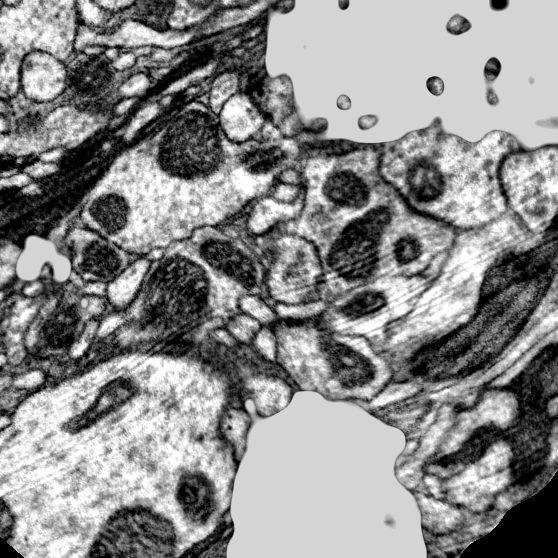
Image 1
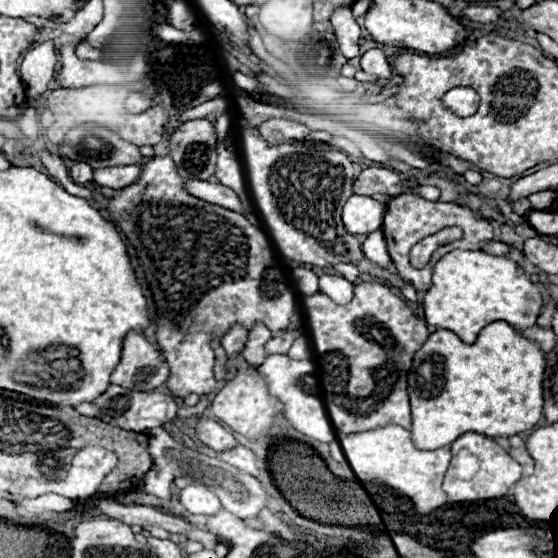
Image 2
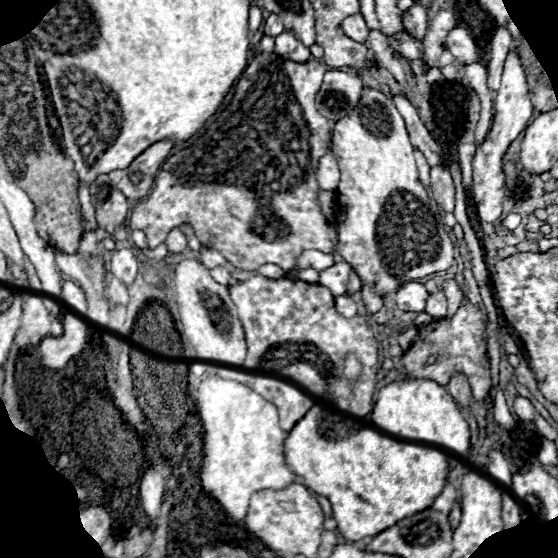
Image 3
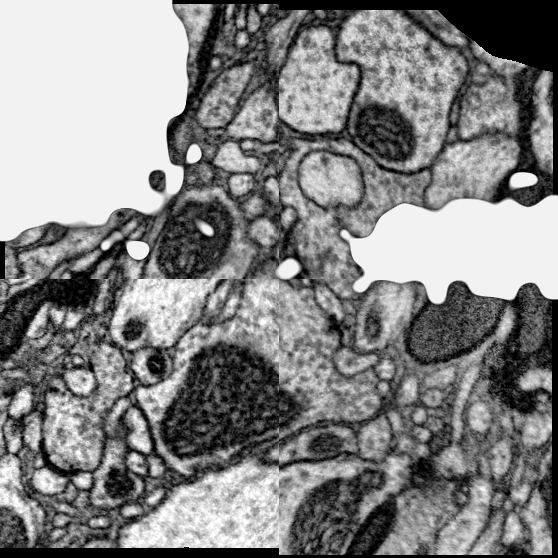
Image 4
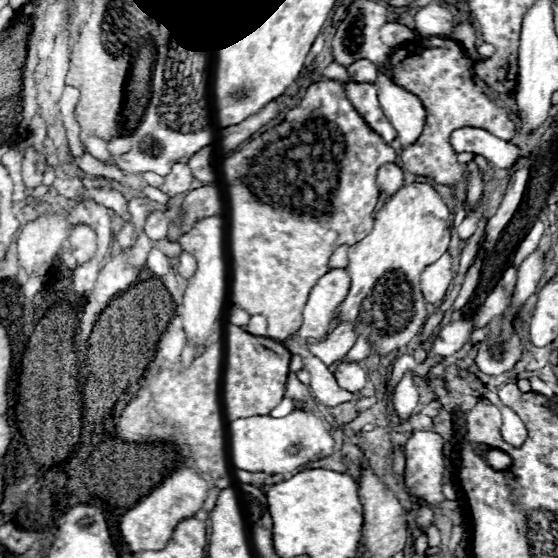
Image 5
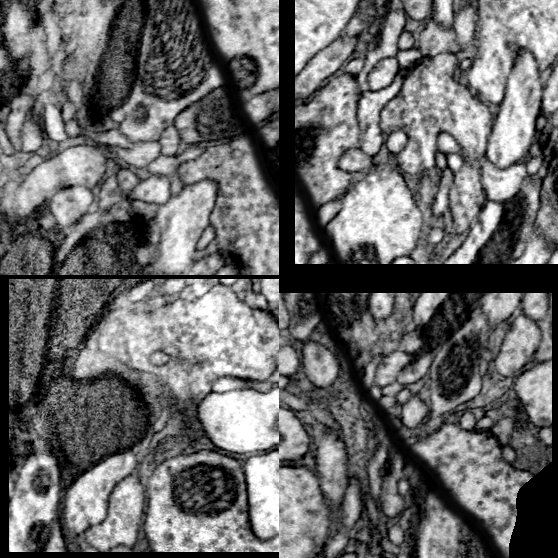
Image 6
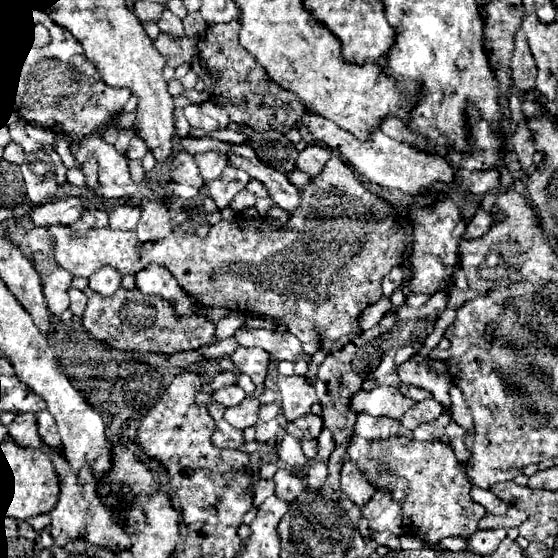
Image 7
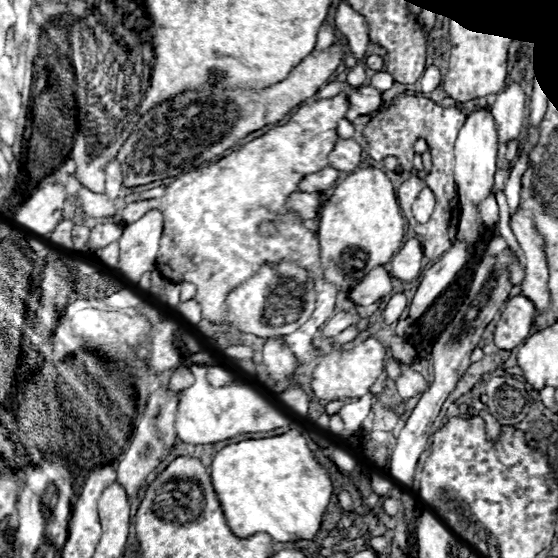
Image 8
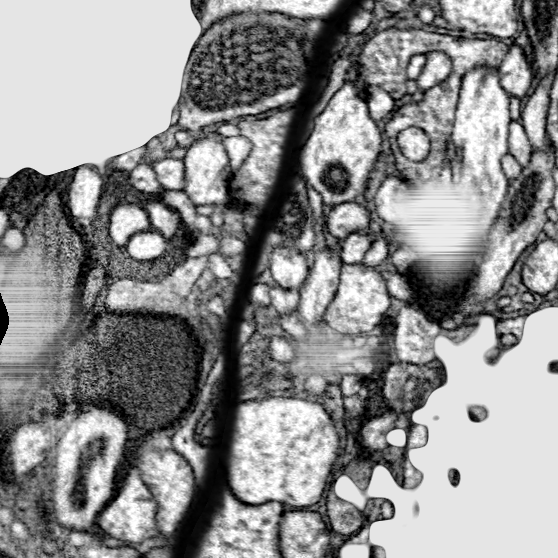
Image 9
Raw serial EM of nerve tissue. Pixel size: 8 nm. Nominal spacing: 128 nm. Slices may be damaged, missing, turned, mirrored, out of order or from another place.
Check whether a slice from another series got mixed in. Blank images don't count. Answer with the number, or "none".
7

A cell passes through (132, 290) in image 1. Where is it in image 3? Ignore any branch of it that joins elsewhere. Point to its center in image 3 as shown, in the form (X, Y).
(329, 173)

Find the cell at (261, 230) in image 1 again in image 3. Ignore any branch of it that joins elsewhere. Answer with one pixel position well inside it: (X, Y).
(337, 278)

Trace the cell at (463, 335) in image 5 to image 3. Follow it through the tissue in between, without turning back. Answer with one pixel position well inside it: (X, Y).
(514, 107)

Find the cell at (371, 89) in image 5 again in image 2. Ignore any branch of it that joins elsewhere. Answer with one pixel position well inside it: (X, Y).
(109, 176)

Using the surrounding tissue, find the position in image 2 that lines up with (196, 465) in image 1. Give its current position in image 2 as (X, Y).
(85, 347)

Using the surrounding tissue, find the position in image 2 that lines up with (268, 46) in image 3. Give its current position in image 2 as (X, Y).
(92, 186)

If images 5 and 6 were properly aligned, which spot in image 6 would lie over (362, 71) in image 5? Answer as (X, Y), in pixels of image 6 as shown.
(377, 79)

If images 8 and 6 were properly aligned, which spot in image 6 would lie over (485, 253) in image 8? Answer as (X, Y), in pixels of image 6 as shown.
(510, 241)

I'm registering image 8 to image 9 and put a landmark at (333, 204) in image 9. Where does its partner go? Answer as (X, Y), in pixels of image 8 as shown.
(344, 270)

